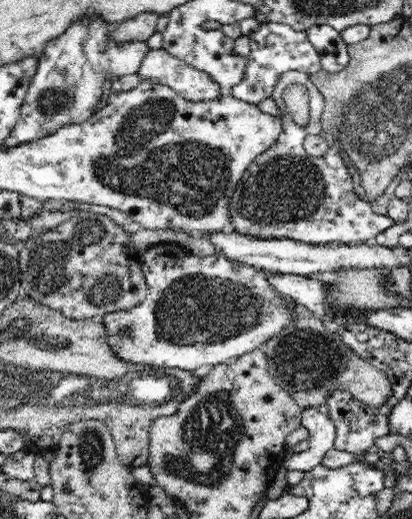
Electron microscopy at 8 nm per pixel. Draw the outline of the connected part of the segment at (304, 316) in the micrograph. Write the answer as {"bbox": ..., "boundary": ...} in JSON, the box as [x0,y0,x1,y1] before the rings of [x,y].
{"bbox":[265,300,392,408],"boundary":[[[288,300],[294,309],[293,321],[265,342],[269,373],[299,407],[325,405],[331,391],[347,391],[355,400],[373,408],[383,405],[392,392],[388,375],[357,356],[345,345],[339,333],[330,333],[309,309]]]}

